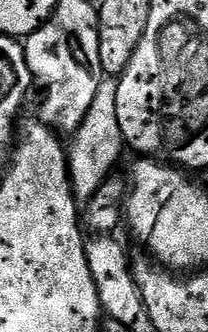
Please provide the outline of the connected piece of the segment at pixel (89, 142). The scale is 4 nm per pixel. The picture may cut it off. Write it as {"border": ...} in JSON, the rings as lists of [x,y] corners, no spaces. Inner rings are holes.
{"border":[[[104,78],[103,84],[97,89],[97,97],[93,97],[93,105],[89,105],[85,121],[74,131],[72,139],[75,140],[69,143],[67,153],[71,188],[75,190],[76,200],[89,201],[97,193],[97,189],[101,189],[103,182],[111,178],[116,170],[115,162],[125,152],[121,125],[117,121],[117,82],[114,78]]]}

